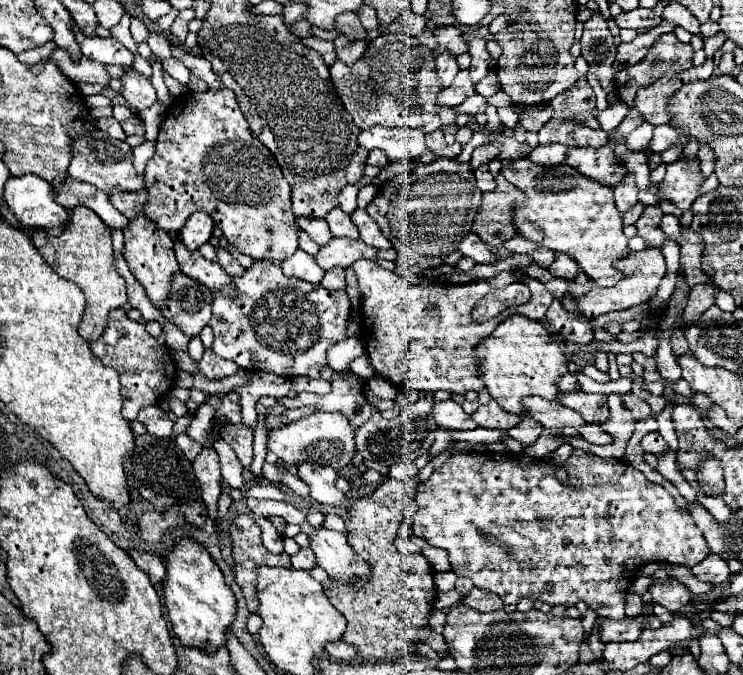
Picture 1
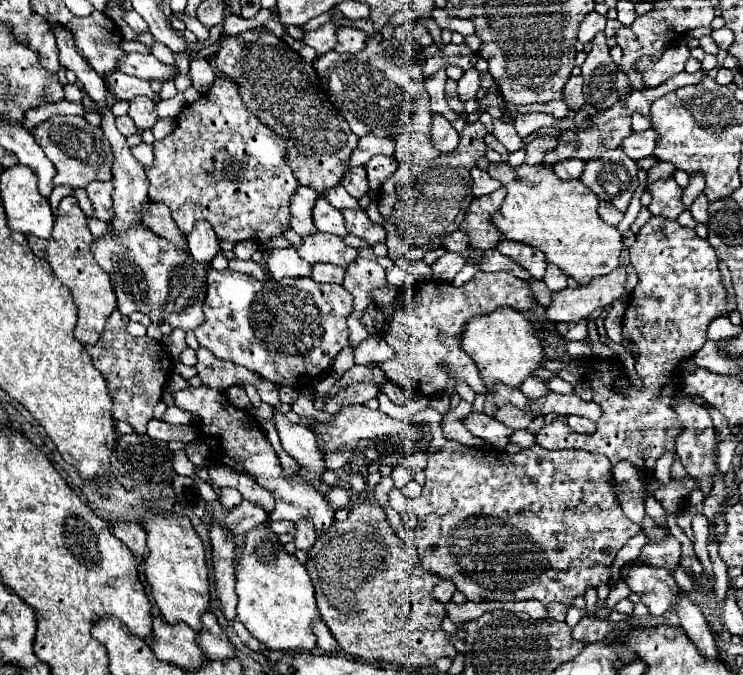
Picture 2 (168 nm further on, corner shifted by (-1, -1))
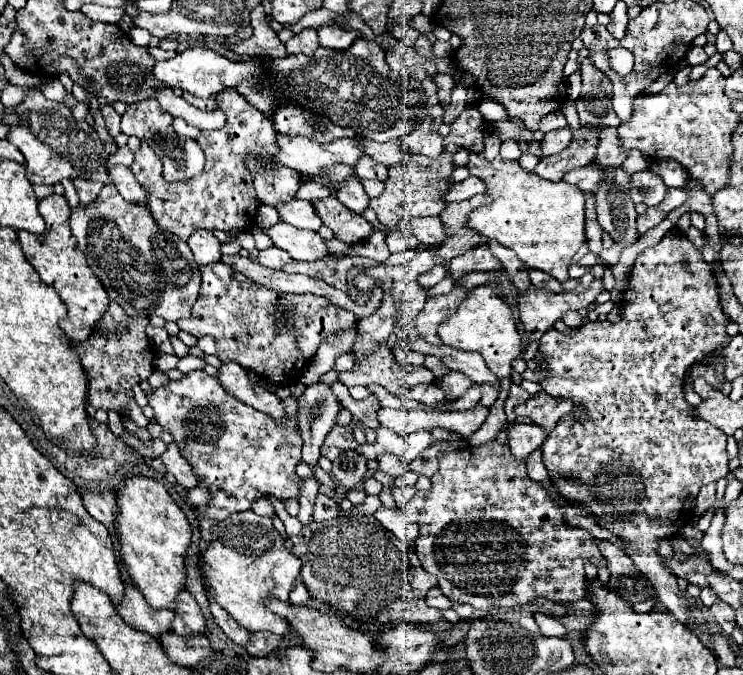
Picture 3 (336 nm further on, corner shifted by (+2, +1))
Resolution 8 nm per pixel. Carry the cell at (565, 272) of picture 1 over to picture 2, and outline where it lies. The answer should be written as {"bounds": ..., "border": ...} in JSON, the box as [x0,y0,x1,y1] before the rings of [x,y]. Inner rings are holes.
{"bounds":[543,266,567,292],"border":[[[547,266],[545,270],[545,276],[543,276],[543,282],[547,284],[547,288],[551,292],[559,292],[563,288],[567,288],[567,276],[561,274],[561,270],[557,270],[557,266]]]}

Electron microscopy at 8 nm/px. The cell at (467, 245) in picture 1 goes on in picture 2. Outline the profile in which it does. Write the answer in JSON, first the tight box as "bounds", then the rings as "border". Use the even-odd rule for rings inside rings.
{"bounds":[443,230,471,256],"border":[[[461,230],[449,234],[449,236],[445,238],[443,246],[445,246],[449,252],[457,252],[457,254],[463,254],[463,256],[467,256],[469,250],[471,250],[471,246],[469,246],[469,242],[467,242],[467,234],[463,234]]]}

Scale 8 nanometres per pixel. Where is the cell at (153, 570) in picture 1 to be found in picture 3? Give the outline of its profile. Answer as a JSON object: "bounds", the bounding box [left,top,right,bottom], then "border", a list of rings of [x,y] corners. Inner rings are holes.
{"bounds":[80,490,116,528],"border":[[[80,490],[80,496],[84,500],[84,508],[92,518],[102,522],[104,526],[112,528],[114,526],[114,516],[116,516],[116,496],[112,492],[90,492],[90,490]]]}

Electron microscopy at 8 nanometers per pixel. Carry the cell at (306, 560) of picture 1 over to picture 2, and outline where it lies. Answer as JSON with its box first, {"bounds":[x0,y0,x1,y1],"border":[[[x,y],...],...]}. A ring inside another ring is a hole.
{"bounds":[295,522,315,552],"border":[[[303,522],[303,526],[297,526],[297,534],[295,534],[295,546],[299,550],[309,552],[315,544],[315,532],[311,530],[311,526],[307,526],[307,522]]]}

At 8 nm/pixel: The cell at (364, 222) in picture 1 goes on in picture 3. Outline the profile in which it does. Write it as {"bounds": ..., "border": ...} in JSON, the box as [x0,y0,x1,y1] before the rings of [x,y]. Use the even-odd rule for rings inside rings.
{"bounds":[312,196,374,244],"border":[[[334,196],[312,200],[312,206],[320,216],[322,224],[328,226],[334,236],[344,244],[362,242],[374,232],[374,228],[360,214],[344,208],[344,204],[340,204],[340,200],[336,200]]]}

